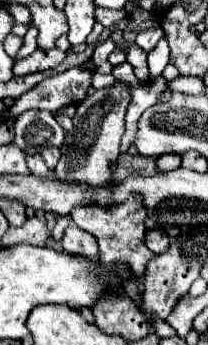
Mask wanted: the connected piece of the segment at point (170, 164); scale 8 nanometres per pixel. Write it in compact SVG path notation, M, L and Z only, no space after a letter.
M164 154L158 158L158 168L162 172L176 170L180 166L180 154Z

